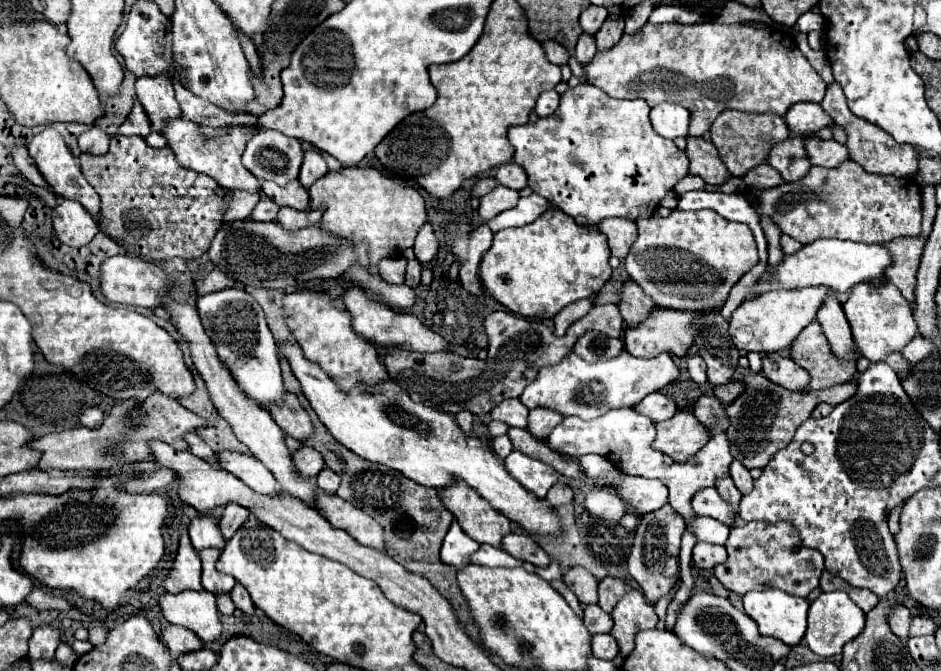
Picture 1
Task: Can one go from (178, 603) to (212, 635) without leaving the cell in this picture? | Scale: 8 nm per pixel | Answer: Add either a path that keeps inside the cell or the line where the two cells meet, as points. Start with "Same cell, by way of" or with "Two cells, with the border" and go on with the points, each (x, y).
Same cell, by way of (203, 607), (213, 629)

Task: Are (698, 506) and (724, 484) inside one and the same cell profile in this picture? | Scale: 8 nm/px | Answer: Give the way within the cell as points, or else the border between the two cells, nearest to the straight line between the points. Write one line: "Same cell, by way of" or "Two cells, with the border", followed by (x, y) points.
Two cells, with the border (715, 487), (719, 491), (721, 498), (723, 498), (725, 502), (728, 502), (736, 511), (738, 511)

